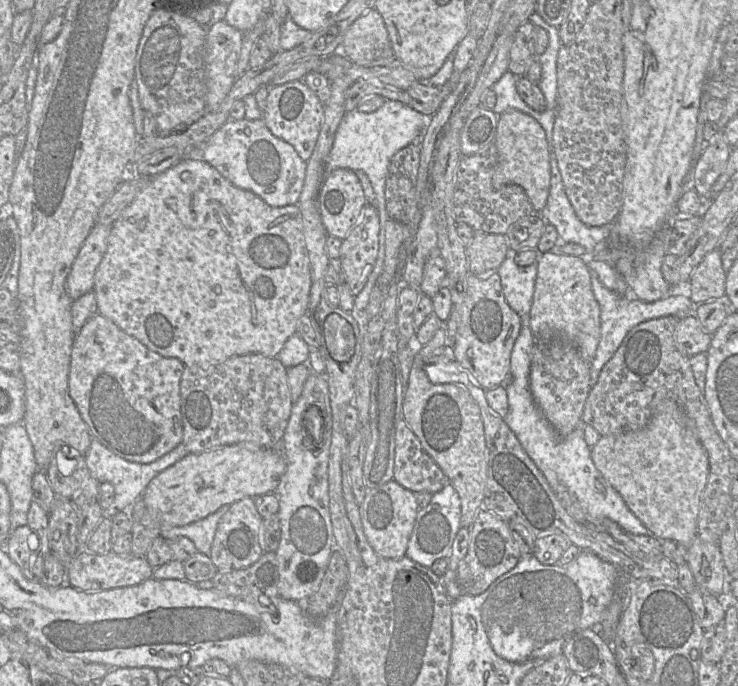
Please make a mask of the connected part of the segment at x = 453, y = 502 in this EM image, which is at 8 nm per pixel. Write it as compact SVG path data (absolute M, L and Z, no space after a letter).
M449 483L432 495L427 507L419 509L405 555L412 561L430 569L437 559L450 556L454 539L461 527L460 496Z

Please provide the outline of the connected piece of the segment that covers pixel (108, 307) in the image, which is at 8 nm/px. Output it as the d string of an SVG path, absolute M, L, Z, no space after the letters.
M185 156L172 168L151 178L148 185L112 224L106 252L95 273L93 292L98 313L150 350L163 357L177 358L185 366L208 368L234 356L262 354L277 357L285 342L297 334L301 318L308 314L311 283L303 218L298 204L270 206L253 192L234 186L199 156Z

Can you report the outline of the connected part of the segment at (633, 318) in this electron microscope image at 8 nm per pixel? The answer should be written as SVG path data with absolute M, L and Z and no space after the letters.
M591 272L591 284L594 296L600 307L601 336L593 360L590 363L590 388L594 386L604 365L613 357L628 332L638 324L665 316L683 317L694 313L695 305L686 294L672 294L669 297L654 301L644 302L636 298L626 298L610 291Z

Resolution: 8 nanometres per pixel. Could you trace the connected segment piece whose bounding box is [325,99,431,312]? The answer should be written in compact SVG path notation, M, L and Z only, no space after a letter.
M388 99L374 112L365 113L353 110L345 113L335 134L332 149L326 159L326 174L338 168L362 170L369 178L375 193L374 205L380 219L378 256L368 280L354 299L354 311L364 312L372 290L384 268L385 259L385 223L390 218L386 209L386 178L391 158L402 148L423 140L423 130L430 124L431 116L423 115L408 105Z

